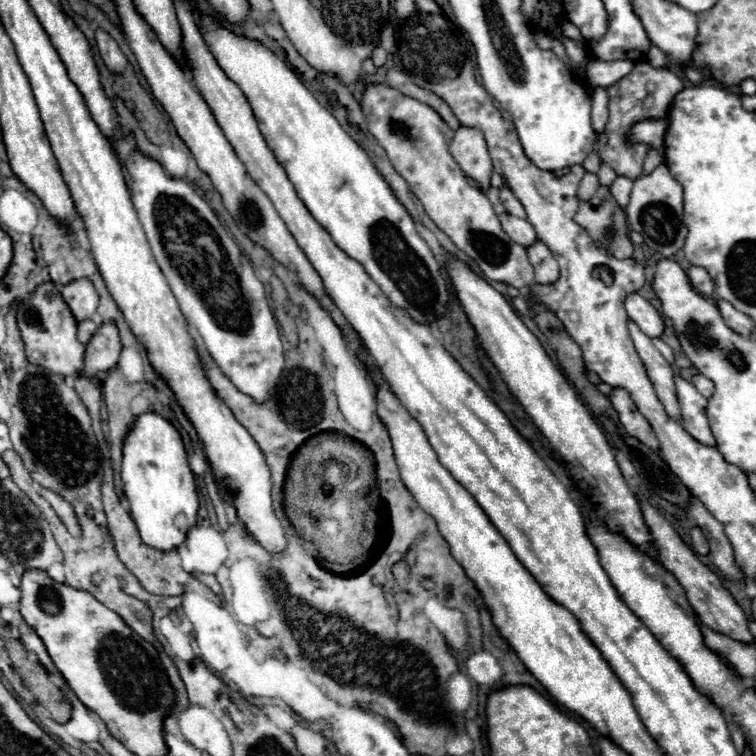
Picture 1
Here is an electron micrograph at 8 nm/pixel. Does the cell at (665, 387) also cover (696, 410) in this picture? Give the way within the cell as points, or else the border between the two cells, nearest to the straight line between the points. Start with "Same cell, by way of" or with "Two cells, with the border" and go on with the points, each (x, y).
Two cells, with the border (677, 372), (675, 374), (675, 382), (677, 400), (680, 402), (681, 422)

